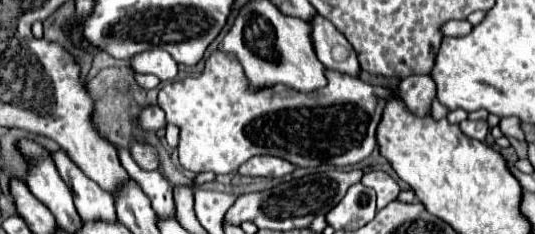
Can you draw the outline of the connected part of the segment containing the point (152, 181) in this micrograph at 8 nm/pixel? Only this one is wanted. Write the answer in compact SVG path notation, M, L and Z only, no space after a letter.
M117 147L117 149L119 149L121 165L129 173L129 177L133 177L135 181L139 181L143 185L143 191L151 199L155 213L159 213L159 215L173 215L173 187L171 187L171 183L167 179L163 179L163 175L159 171L145 171L145 169L141 169L131 159L127 149L123 149L123 147Z

